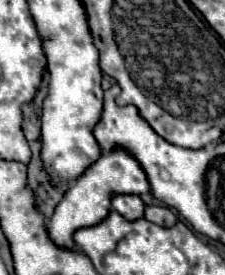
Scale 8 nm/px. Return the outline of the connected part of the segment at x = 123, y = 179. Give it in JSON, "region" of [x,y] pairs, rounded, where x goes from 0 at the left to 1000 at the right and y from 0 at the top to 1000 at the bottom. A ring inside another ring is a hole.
{"region":[[[502,545],[458,560],[422,596],[387,611],[369,640],[351,640],[307,691],[289,698],[280,727],[244,756],[244,778],[218,800],[218,865],[262,895],[298,909],[333,909],[324,880],[324,844],[378,822],[422,822],[449,800],[476,793],[493,771],[493,720],[520,705],[653,705],[662,698],[662,662],[644,625],[627,618],[618,589],[564,560],[556,545]]]}

